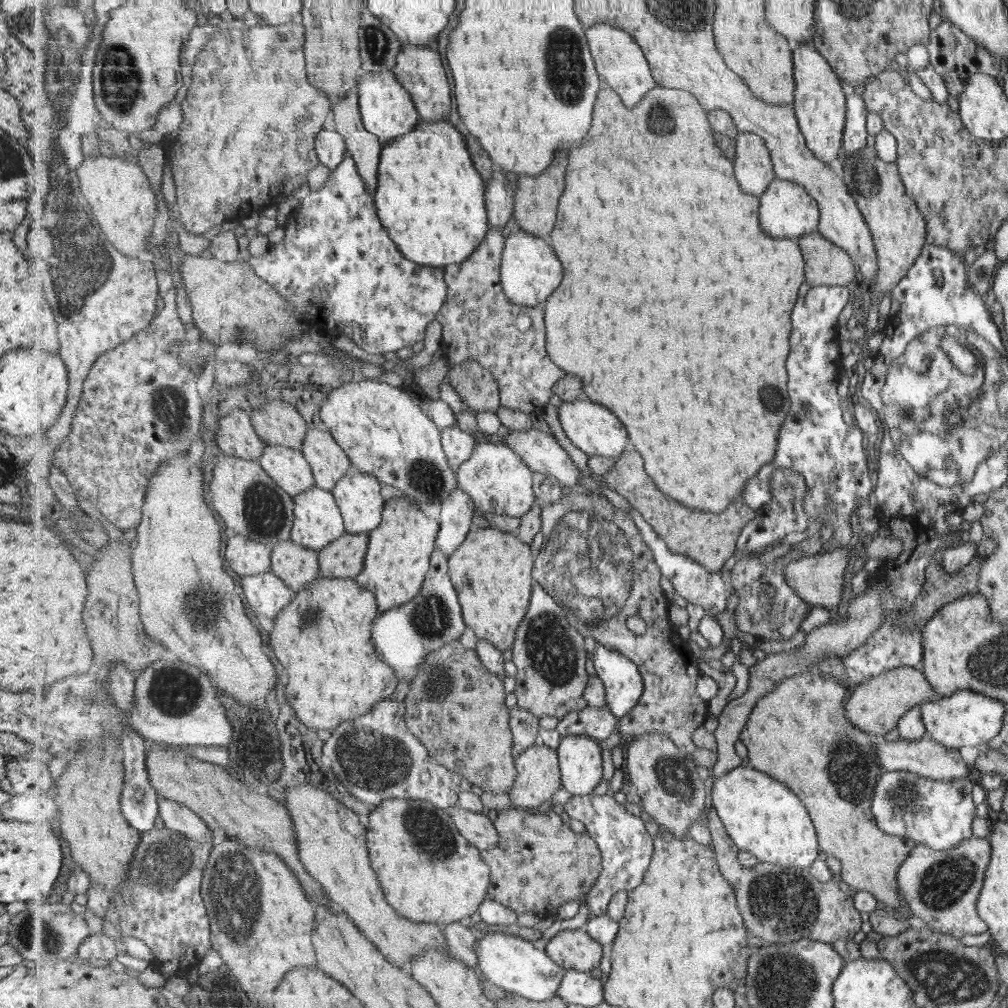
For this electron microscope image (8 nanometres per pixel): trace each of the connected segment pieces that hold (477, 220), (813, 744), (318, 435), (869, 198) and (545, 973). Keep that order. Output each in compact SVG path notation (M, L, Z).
M421 121L415 131L384 145L380 156L374 200L381 222L405 258L432 267L465 262L481 246L491 229L486 200L486 180L477 170L465 136L448 121Z
M806 672L803 674L783 679L777 684L771 684L770 691L762 696L755 705L755 708L750 714L747 724L744 726L740 736L741 749L746 753L749 759L749 765L754 769L761 772L770 774L777 780L783 781L787 786L790 786L797 796L804 800L805 806L808 808L813 822L816 825L818 836L820 837L820 850L823 850L828 856L834 856L838 858L843 865L841 874L842 880L851 888L851 891L867 891L872 893L872 896L883 902L886 907L891 910L898 911L903 914L905 918L911 916L911 912L908 912L908 905L904 904L904 900L900 898L899 883L897 883L896 876L897 870L905 858L910 854L913 848L913 841L911 839L903 839L901 837L884 833L878 826L876 818L872 811L872 802L874 799L874 792L876 791L877 779L880 776L880 765L877 764L877 756L875 756L874 745L876 744L876 738L866 733L864 730L857 728L846 715L845 698L847 698L847 688L843 686L841 681L833 679L825 674Z
M310 427L302 451L312 465L317 487L333 492L337 484L354 469L348 453L327 429Z
M865 147L858 150L856 155L848 156L844 165L839 160L837 168L848 184L852 195L856 197L858 207L870 226L877 251L877 278L875 284L869 287L868 313L864 328L867 332L878 331L877 304L887 291L901 280L908 269L918 258L923 246L926 244L926 221L916 207L915 201L904 191L903 181L900 179L896 163L881 160L877 156L876 147Z
M487 929L476 942L479 955L479 973L508 994L520 995L533 1001L551 1000L559 996L561 982L567 971L548 956L545 947L536 942L523 940L517 934Z

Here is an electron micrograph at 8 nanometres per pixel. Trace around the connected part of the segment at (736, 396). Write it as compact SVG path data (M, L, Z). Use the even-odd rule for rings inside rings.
M658 84L639 104L635 105L635 108L625 108L625 106L621 95L604 85L596 100L593 128L585 138L583 146L571 152L567 192L565 196L561 196L561 212L557 226L550 234L552 247L557 248L557 256L561 256L561 262L565 264L565 280L561 288L557 288L557 292L549 298L545 308L547 310L544 314L547 320L546 347L557 366L565 368L566 372L575 374L583 380L589 396L631 396L631 398L593 398L592 401L605 405L617 416L621 416L621 422L629 428L631 442L641 452L644 460L647 460L644 461L646 472L653 477L661 492L673 496L675 500L681 500L681 504L687 508L719 514L725 512L731 504L742 500L741 492L745 484L757 472L761 472L759 468L775 458L780 428L784 426L784 420L791 410L790 401L787 402L789 400L788 374L785 362L791 352L791 338L789 338L792 336L793 328L791 312L797 299L800 298L799 288L803 282L806 282L806 260L799 240L776 239L761 230L760 197L750 195L741 188L736 177L736 164L723 155L721 145L716 142L708 112L692 92L685 89L665 88ZM657 156L663 156L665 162L657 162ZM661 164L665 164L665 170L677 174L663 178L663 174L659 174L663 172ZM647 168L649 172L653 170L655 178L647 174Z

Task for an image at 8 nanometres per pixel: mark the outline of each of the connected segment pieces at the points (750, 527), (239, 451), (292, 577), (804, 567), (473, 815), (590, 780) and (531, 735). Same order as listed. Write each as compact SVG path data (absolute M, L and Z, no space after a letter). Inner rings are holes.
M787 467L776 468L773 474L773 500L759 510L760 515L750 522L742 531L738 541L738 556L745 554L760 554L781 541L791 532L805 532L810 524L809 515L805 513L805 496L807 484L801 474Z
M234 405L227 416L219 418L216 444L225 455L259 461L267 443L257 434L250 411Z
M292 540L272 548L271 567L273 573L297 592L321 576L319 553L311 548L303 548Z
M839 549L829 554L813 555L806 559L791 561L785 567L784 573L788 583L796 589L796 593L804 601L833 610L843 598L847 567L854 565L856 558L857 555L853 550Z
M459 804L448 809L456 821L460 833L481 851L489 851L499 846L500 833L493 821L481 812L460 807Z
M587 735L562 737L558 758L563 788L572 795L590 795L603 780L600 740Z
M519 706L510 710L510 727L514 736L513 753L519 757L537 742L541 742L539 717Z

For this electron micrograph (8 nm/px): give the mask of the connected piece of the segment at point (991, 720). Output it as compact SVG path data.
M971 690L954 692L951 696L920 706L920 719L925 735L945 748L958 749L961 746L986 744L1000 732L1003 724L1005 704L991 696Z

